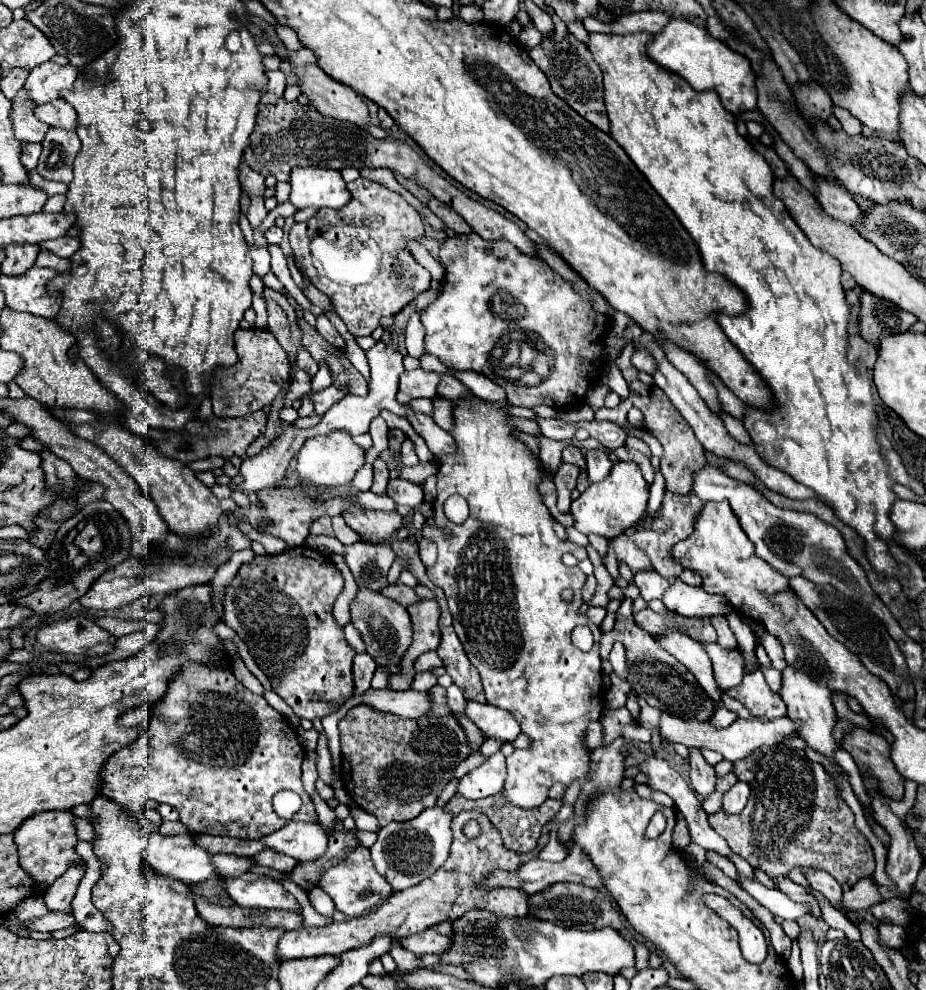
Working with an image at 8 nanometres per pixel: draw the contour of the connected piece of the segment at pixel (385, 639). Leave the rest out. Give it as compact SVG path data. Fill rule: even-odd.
M361 588L357 592L357 598L351 604L351 622L361 632L367 652L377 664L393 664L393 660L401 660L413 642L413 624L409 612L395 600L385 598L379 592L371 592L369 588Z

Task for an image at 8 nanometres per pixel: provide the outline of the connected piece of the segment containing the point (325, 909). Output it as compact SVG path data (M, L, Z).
M313 888L313 890L309 892L309 900L311 900L311 906L313 906L319 914L323 914L323 916L327 916L327 918L333 916L335 904L333 904L333 900L331 900L321 888Z

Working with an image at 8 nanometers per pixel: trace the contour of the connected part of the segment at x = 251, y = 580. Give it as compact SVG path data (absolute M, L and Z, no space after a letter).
M297 546L297 548L289 548L285 550L283 554L275 554L275 556L255 556L255 560L247 562L247 564L241 564L237 576L233 578L233 582L227 586L225 590L225 600L223 600L223 622L235 630L235 634L239 638L243 638L243 642L247 644L253 660L259 664L259 668L269 676L271 680L271 686L275 688L275 692L293 708L293 712L299 716L299 718L307 718L307 720L321 720L329 714L335 714L349 698L355 696L355 684L353 684L353 672L351 672L351 666L353 666L353 658L355 658L355 650L349 646L345 634L343 634L343 626L339 626L333 618L333 604L337 600L337 596L341 594L343 590L343 576L341 572L337 570L337 566L333 564L333 560L329 556L325 556L323 552L315 550L315 548L305 548L305 546Z

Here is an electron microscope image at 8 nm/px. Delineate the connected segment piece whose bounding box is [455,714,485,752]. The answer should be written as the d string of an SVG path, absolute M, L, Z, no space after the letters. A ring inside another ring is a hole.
M455 714L455 718L459 720L461 728L463 728L465 734L467 734L467 742L469 742L469 746L471 746L471 752L479 750L481 744L485 742L485 734L483 734L483 732L481 732L465 714Z

